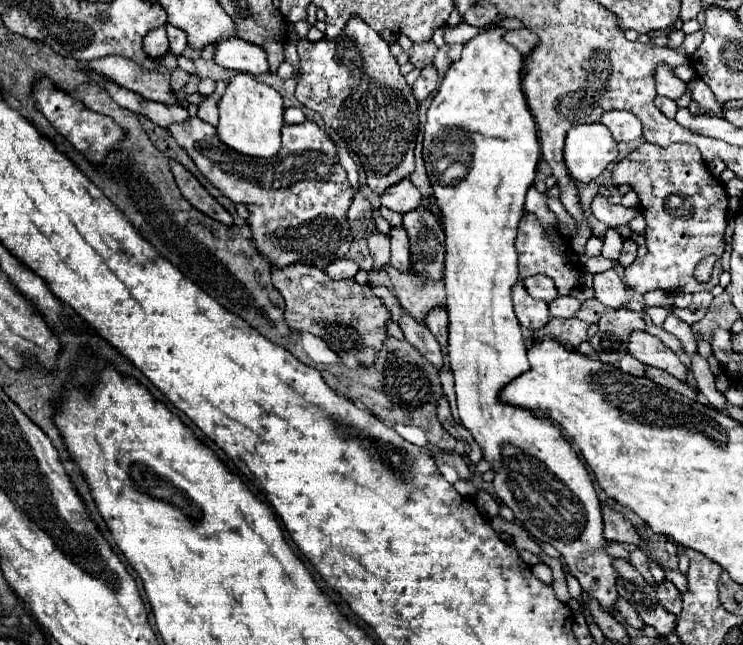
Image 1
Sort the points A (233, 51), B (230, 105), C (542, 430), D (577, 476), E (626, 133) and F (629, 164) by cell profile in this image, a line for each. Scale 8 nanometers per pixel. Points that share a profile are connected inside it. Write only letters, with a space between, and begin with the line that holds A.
A
B
C D
E
F

